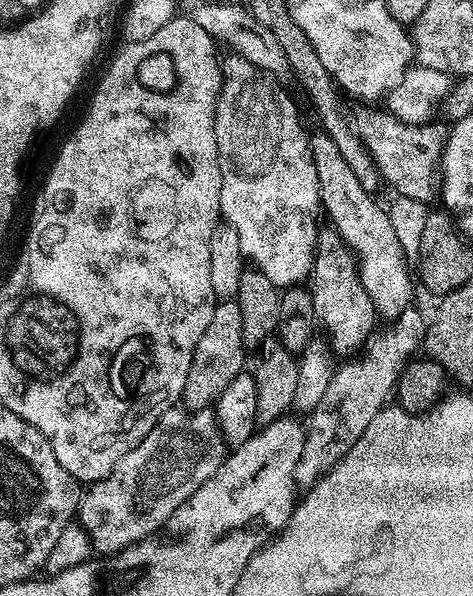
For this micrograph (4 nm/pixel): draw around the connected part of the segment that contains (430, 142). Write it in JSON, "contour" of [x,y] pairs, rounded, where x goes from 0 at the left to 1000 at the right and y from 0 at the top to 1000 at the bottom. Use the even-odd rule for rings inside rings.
{"contour":[[[765,180],[757,196],[753,190],[753,215],[765,228],[799,280],[805,302],[816,304],[850,331],[867,337],[909,337],[930,324],[930,272],[939,252],[939,237],[926,232],[924,208],[856,210],[837,200],[822,186],[778,186]]]}

